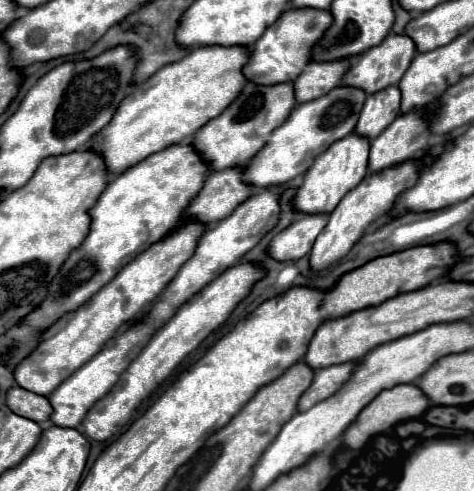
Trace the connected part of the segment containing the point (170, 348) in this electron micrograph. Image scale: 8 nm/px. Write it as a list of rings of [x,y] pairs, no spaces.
[[[239,262],[227,268],[227,272],[217,276],[211,284],[207,284],[203,292],[197,292],[191,300],[187,300],[187,304],[183,304],[179,312],[175,312],[175,316],[151,336],[147,348],[143,348],[143,352],[129,364],[123,376],[119,376],[111,392],[103,396],[99,402],[95,402],[95,406],[87,412],[83,420],[85,436],[91,440],[109,440],[111,436],[121,434],[125,424],[129,424],[131,420],[131,412],[173,372],[173,368],[187,354],[191,354],[215,328],[219,328],[229,318],[235,306],[243,302],[253,290],[253,286],[263,278],[265,278],[263,266],[255,262]]]

